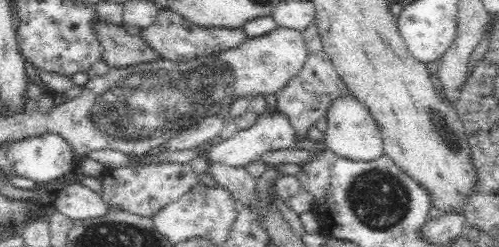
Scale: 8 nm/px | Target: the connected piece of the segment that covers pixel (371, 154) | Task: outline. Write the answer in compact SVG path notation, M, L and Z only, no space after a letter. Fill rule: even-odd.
M351 93L335 99L335 105L329 107L326 122L328 126L324 131L325 149L330 149L337 155L353 161L378 160L384 154L383 138L379 126L368 110Z

